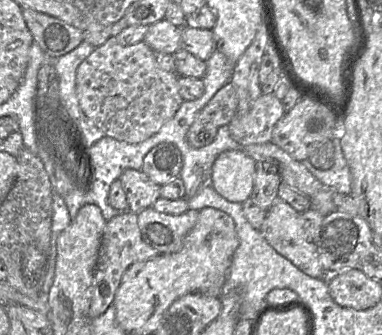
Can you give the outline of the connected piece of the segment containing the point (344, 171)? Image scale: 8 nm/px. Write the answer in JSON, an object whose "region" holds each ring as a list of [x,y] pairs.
{"region":[[[339,132],[324,142],[324,145],[331,143],[335,147],[336,160],[334,165],[329,169],[316,168],[309,160],[301,161],[302,164],[324,185],[332,187],[342,194],[351,194],[351,172],[348,163],[343,155]]]}

